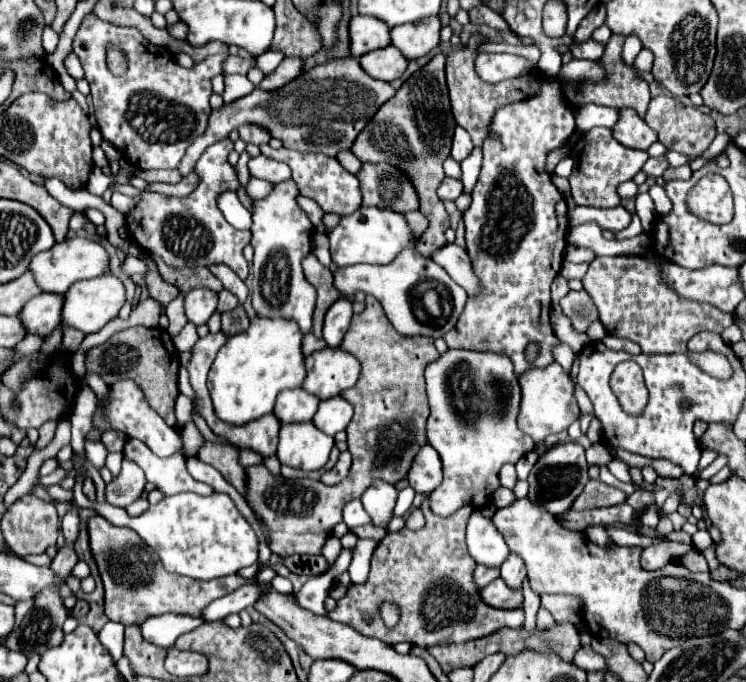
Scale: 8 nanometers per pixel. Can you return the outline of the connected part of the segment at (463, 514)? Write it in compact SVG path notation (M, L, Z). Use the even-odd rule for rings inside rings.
M424 493L420 509L426 517L426 525L420 531L402 529L398 533L386 533L372 555L366 583L350 585L328 617L388 645L396 645L400 641L420 647L466 643L470 639L492 635L504 627L520 629L524 625L524 611L502 611L488 607L480 599L480 591L472 581L476 563L466 551L464 535L468 515L472 515L474 507L460 507L456 515L448 515L448 519L444 519L440 515L432 515L430 493ZM382 601L394 601L400 605L402 617L394 629L386 629L378 619L378 605Z

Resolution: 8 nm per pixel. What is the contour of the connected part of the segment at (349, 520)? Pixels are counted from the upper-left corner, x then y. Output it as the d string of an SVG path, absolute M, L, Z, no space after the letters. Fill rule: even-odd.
M354 499L352 503L348 503L344 507L344 523L348 527L360 527L360 525L368 525L368 513L364 511L360 499Z

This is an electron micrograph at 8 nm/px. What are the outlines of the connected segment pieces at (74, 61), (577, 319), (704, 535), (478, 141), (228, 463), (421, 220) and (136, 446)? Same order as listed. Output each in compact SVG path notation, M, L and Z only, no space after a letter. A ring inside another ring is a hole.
M70 53L70 55L66 57L64 65L66 65L66 71L68 71L74 79L84 77L84 71L82 71L82 65L80 65L80 59L78 59L78 55L76 55L76 53Z
M582 289L582 291L570 291L562 301L560 307L564 311L564 315L570 317L572 325L578 331L586 331L586 327L598 319L598 311L590 299L590 295Z
M696 531L696 533L692 535L692 543L696 545L698 551L704 551L704 549L708 549L714 541L712 541L712 537L710 537L708 531Z
M474 35L464 49L450 53L448 59L446 59L446 79L448 79L454 119L456 119L458 125L464 125L464 129L470 133L476 147L480 147L484 143L484 139L488 135L488 127L492 123L492 117L500 107L536 95L538 89L540 89L540 83L542 83L542 73L530 73L526 77L508 79L508 81L502 81L502 83L496 83L496 85L480 81L474 73L474 59L476 59L476 47L484 41L486 41L484 37Z
M204 441L204 445L198 451L198 459L216 467L228 483L232 483L240 493L244 493L244 467L238 463L238 449L224 443L212 443Z
M420 211L406 213L404 217L408 219L408 227L412 227L412 231L414 231L416 235L420 235L420 233L422 233L422 231L428 227L428 221L426 221L426 217L424 217Z
M128 439L124 445L124 455L138 463L142 471L146 473L146 479L154 483L157 488L166 496L172 496L181 492L200 493L200 495L212 495L214 489L202 481L196 481L188 469L186 469L186 459L184 455L180 457L180 467L178 467L178 457L170 455L160 459L150 451L146 443L140 443L140 439Z

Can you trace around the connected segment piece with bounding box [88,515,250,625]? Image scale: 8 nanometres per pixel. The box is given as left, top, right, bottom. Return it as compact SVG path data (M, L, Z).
M100 515L90 517L88 533L90 533L92 555L98 563L106 589L106 605L104 605L106 615L122 625L144 623L146 617L164 615L164 613L200 617L204 607L208 607L208 603L236 591L244 583L250 583L250 579L242 579L238 575L228 575L224 579L210 579L210 581L196 581L182 575L172 575L162 567L156 553L150 547L146 547L144 541L132 529L112 525L108 523L108 519Z

